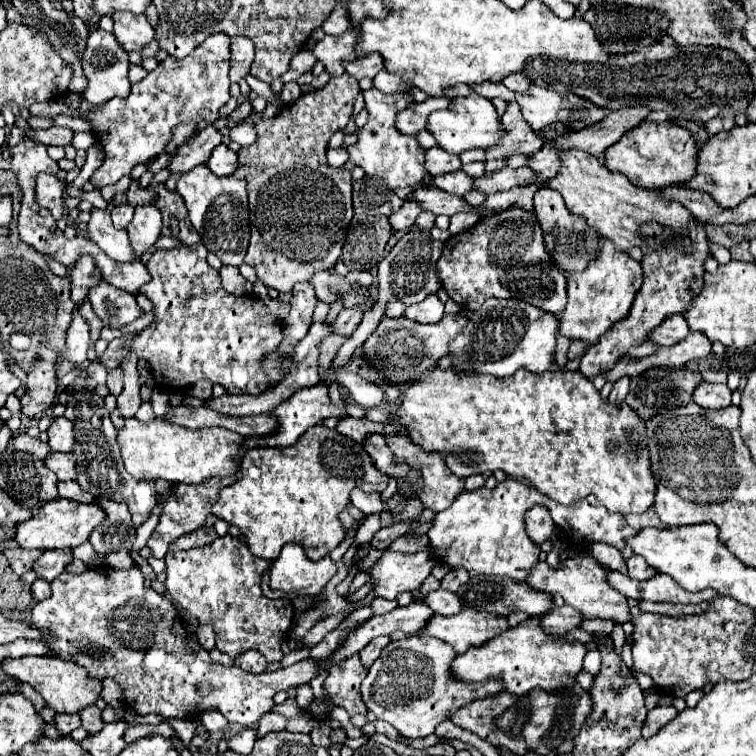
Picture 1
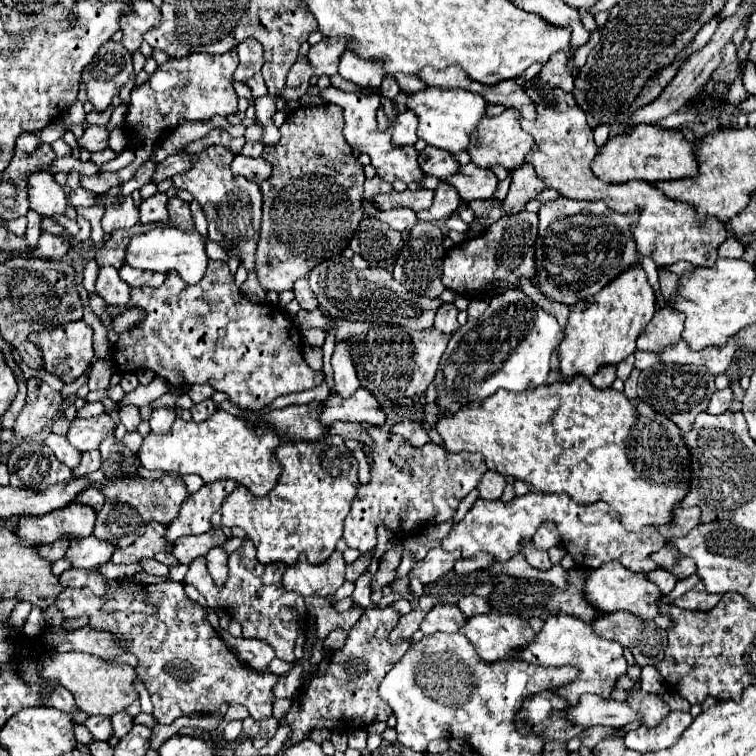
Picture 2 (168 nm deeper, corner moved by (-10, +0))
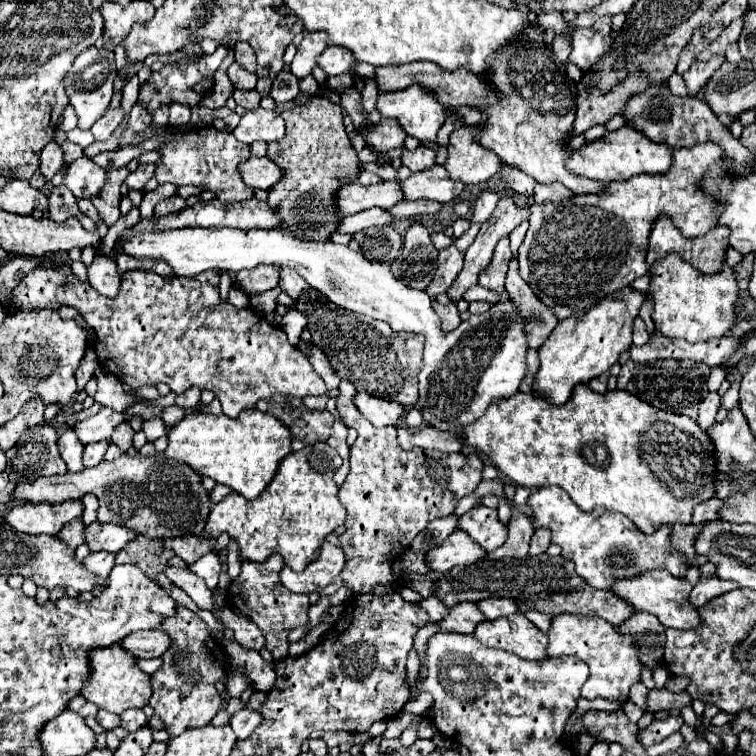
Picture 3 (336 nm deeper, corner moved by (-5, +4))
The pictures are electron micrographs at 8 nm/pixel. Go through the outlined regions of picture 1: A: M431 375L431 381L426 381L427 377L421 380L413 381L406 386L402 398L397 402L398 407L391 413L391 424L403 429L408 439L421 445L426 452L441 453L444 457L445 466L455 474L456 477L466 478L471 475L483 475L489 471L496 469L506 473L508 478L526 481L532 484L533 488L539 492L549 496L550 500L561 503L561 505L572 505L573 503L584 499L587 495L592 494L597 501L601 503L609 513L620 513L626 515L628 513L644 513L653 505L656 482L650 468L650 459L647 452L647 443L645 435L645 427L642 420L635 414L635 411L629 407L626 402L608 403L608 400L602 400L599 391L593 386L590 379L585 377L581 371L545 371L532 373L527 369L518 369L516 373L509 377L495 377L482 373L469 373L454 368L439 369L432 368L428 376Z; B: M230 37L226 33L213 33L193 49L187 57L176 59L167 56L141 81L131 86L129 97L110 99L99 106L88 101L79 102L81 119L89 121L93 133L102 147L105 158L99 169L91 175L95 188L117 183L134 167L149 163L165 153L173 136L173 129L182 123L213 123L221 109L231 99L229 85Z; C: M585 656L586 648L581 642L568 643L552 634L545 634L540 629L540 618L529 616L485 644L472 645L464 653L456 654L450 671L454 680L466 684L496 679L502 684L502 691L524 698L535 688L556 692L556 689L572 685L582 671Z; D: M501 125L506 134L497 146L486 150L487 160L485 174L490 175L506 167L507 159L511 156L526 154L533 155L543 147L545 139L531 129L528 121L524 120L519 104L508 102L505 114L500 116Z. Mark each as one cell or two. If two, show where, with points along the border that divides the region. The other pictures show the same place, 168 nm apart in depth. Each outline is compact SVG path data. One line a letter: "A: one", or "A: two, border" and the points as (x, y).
A: one
B: one
C: one
D: one

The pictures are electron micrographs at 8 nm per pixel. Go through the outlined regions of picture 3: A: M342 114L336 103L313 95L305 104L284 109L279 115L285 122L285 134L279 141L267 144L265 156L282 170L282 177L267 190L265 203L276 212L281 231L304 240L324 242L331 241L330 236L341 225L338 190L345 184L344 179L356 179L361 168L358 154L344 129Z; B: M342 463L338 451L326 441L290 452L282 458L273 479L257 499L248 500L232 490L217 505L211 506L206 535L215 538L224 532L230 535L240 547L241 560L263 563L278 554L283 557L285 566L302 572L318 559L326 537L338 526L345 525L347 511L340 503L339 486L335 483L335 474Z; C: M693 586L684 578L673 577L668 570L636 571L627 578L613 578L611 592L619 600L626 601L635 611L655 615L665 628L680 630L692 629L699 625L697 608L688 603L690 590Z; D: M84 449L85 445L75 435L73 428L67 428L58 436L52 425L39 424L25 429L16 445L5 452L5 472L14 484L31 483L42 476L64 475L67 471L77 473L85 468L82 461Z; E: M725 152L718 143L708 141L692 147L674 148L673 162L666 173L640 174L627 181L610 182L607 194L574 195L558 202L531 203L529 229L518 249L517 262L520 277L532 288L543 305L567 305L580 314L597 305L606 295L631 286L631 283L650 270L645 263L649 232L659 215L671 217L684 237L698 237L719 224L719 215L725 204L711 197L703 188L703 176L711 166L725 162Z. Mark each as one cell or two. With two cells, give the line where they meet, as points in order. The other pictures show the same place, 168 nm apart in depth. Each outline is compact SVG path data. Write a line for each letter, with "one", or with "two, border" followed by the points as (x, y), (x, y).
A: one
B: one
C: one
D: two, border (58, 436), (56, 448), (67, 470)
E: one

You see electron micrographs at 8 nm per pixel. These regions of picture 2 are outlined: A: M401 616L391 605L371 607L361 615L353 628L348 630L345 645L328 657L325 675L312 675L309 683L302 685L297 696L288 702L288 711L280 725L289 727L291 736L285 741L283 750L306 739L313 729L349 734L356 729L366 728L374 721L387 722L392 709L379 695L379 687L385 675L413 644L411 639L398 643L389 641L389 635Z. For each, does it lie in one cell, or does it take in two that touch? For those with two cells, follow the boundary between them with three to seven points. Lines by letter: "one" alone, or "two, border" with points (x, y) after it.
A: one

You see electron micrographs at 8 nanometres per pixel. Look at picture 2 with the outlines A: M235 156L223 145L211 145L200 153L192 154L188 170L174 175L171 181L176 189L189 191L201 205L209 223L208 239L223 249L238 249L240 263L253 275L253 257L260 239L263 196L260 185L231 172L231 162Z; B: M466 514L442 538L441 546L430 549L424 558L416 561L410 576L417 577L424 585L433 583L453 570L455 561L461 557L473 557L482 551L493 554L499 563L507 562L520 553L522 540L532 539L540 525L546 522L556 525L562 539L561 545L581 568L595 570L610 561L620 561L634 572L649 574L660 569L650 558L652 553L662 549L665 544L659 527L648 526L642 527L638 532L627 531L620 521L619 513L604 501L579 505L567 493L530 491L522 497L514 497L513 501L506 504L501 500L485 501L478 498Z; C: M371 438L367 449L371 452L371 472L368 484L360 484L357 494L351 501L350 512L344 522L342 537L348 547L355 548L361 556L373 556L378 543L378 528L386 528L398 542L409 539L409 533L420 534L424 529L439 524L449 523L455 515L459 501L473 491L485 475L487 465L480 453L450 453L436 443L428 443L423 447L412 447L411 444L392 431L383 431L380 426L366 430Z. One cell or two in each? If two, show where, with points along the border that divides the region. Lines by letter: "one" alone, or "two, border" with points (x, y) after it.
A: one
B: two, border (439, 546), (445, 550), (457, 548), (462, 556)
C: one

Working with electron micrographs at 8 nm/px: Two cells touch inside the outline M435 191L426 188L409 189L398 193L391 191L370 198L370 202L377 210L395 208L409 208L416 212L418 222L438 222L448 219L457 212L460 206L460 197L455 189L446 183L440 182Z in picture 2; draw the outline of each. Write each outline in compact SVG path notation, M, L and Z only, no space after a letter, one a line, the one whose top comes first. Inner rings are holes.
M446 183L438 184L439 186L434 191L431 208L416 212L418 222L441 223L457 212L461 203L459 194Z
M417 188L415 191L409 189L398 193L391 191L370 198L370 202L377 210L389 210L395 208L409 208L414 212L431 208L434 191L426 188Z

